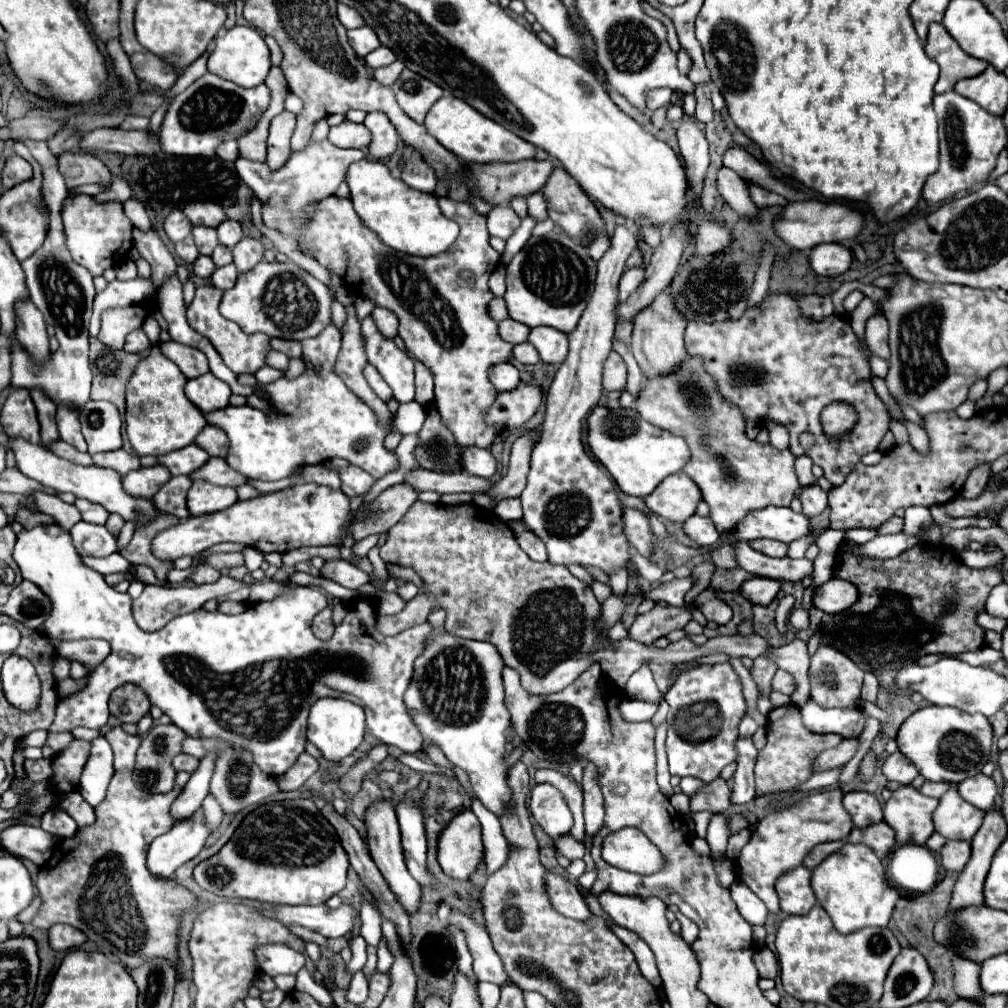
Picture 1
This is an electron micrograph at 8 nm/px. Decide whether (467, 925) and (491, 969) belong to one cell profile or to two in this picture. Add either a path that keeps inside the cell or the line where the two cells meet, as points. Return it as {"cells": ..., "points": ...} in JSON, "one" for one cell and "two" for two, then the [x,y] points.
{"cells":"one","points":[[479,946]]}

